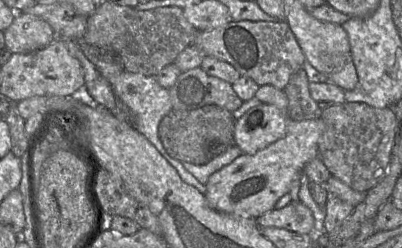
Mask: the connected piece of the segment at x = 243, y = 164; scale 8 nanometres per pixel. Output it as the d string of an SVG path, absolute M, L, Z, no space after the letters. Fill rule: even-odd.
M263 85L257 90L255 98L286 113L285 136L254 154L242 154L227 166L214 172L208 179L205 193L211 208L254 219L274 209L275 203L284 194L289 193L293 180L301 177L305 165L319 156L319 139L324 131L321 118L295 121L288 117L288 97L284 90L272 85Z

